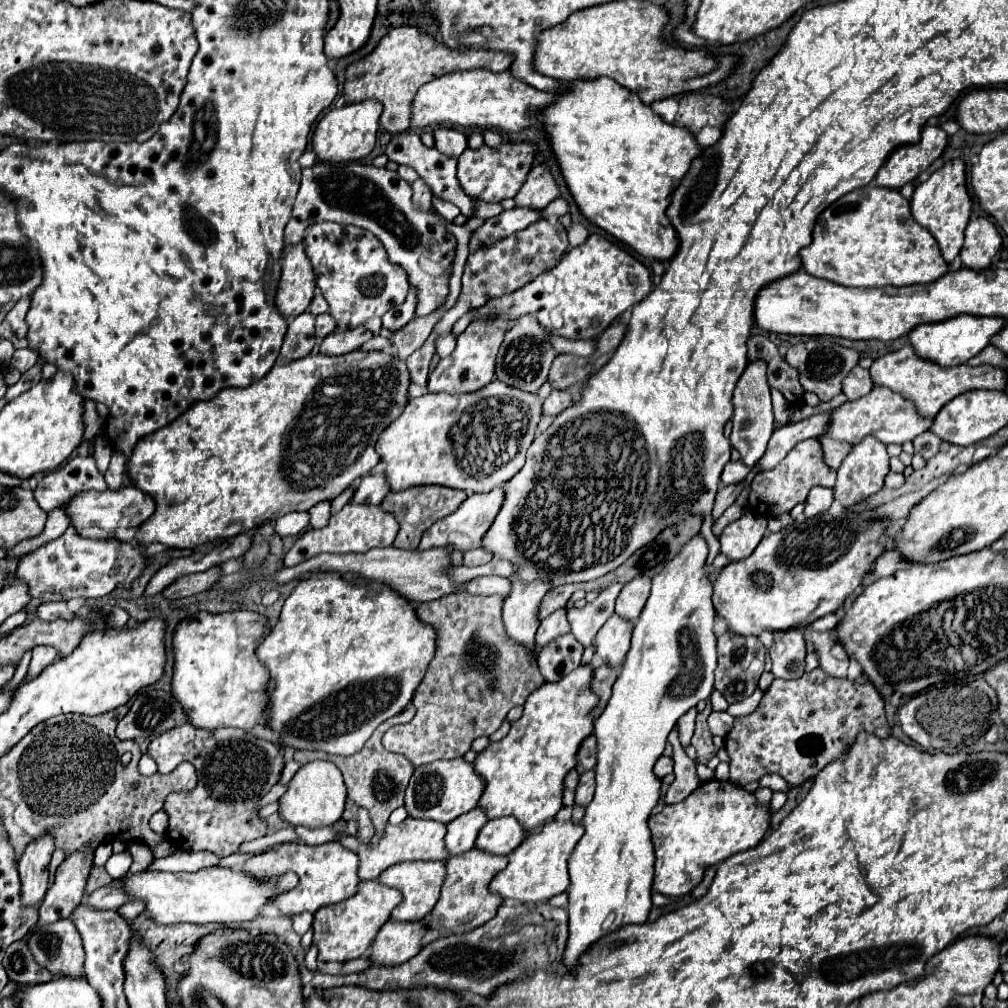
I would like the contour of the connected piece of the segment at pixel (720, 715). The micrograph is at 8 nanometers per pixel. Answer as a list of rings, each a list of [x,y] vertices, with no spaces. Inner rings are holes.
[[[712,711],[710,717],[708,717],[710,733],[726,737],[726,733],[732,729],[732,721],[734,721],[734,717],[728,715],[726,711]]]

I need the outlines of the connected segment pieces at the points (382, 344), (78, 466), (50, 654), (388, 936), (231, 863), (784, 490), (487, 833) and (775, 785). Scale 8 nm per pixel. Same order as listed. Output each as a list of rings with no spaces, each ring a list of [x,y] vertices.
[[[376,337],[376,339],[370,339],[364,343],[360,350],[364,352],[374,350],[384,351],[384,349],[388,349],[390,345],[392,345],[392,341],[390,341],[390,339],[382,339],[382,337]]]
[[[78,455],[64,463],[60,469],[42,475],[34,497],[44,511],[50,511],[62,507],[76,493],[88,489],[104,491],[108,487],[104,475],[96,467],[96,461],[90,455]]]
[[[34,647],[32,649],[32,659],[30,659],[26,681],[36,679],[54,661],[54,655],[56,655],[54,647]]]
[[[386,923],[380,933],[376,933],[368,959],[372,965],[400,965],[422,949],[422,937],[422,923]]]
[[[248,853],[248,854],[232,854],[228,857],[223,857],[220,859],[217,867],[242,867],[246,860],[250,857],[256,855],[256,853]]]
[[[806,439],[800,441],[772,471],[766,471],[764,475],[754,477],[750,485],[750,495],[748,495],[748,509],[762,515],[762,517],[772,517],[780,513],[790,513],[790,509],[796,503],[802,503],[808,495],[808,491],[816,485],[822,487],[834,487],[836,483],[836,471],[830,469],[824,463],[824,451],[818,439]]]
[[[502,817],[488,821],[476,839],[476,849],[492,855],[508,855],[520,845],[526,831],[514,817]]]
[[[764,775],[760,779],[760,787],[768,787],[772,791],[782,791],[782,793],[788,793],[792,789],[792,785],[788,785],[780,775]]]

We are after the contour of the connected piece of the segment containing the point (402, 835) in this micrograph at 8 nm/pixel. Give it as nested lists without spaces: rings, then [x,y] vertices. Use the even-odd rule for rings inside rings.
[[[404,819],[400,825],[388,825],[386,827],[386,835],[382,837],[382,841],[376,847],[368,847],[364,843],[360,843],[354,835],[342,835],[338,841],[354,851],[360,857],[360,865],[358,865],[358,877],[362,881],[370,881],[370,879],[378,879],[378,875],[388,869],[390,865],[402,863],[402,861],[430,861],[430,859],[440,859],[446,861],[448,853],[444,849],[444,835],[446,835],[446,825],[438,823],[438,821],[424,821],[424,819]]]

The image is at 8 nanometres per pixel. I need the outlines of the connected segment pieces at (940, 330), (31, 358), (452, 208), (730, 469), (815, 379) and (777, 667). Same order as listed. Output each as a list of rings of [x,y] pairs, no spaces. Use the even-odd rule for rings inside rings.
[[[958,315],[958,317],[952,317],[942,323],[916,325],[916,329],[912,329],[908,333],[908,341],[916,349],[918,357],[924,357],[928,361],[932,359],[940,367],[956,367],[956,365],[966,363],[970,357],[978,355],[988,345],[990,337],[994,333],[998,333],[998,329],[1002,329],[1002,325],[1004,325],[1004,319],[1000,319],[1000,317]]]
[[[16,349],[14,357],[12,357],[12,367],[16,367],[18,371],[28,371],[32,365],[38,363],[38,355],[32,349]]]
[[[435,195],[432,198],[432,207],[443,218],[450,222],[452,222],[461,213],[460,209],[458,209],[456,205],[442,199],[438,199]]]
[[[730,461],[730,463],[724,467],[722,481],[724,481],[724,483],[740,483],[748,473],[750,473],[750,467],[748,467],[748,465],[744,465],[742,461],[736,461],[736,463]]]
[[[816,339],[816,341],[806,341],[806,343],[792,345],[786,353],[786,361],[798,371],[800,383],[806,391],[816,393],[820,397],[820,401],[830,401],[832,397],[836,397],[840,393],[842,379],[858,363],[858,351],[840,347],[840,345],[836,345],[832,341],[826,341],[826,339]]]
[[[798,629],[784,631],[782,639],[776,639],[770,647],[772,673],[780,679],[798,679],[804,673],[806,643]]]

